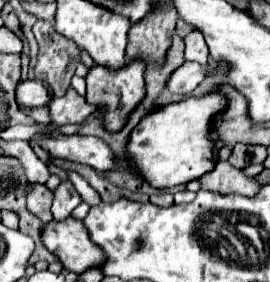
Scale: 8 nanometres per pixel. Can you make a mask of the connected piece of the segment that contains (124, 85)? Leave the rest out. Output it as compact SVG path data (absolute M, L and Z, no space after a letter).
M133 61L131 65L119 69L119 71L109 71L101 65L95 65L93 69L89 69L87 75L87 103L95 105L101 111L101 119L103 119L103 127L113 133L113 131L121 131L121 127L127 123L129 115L133 113L133 109L143 101L145 97L145 81L143 81L143 73L145 73L145 63L143 61Z

